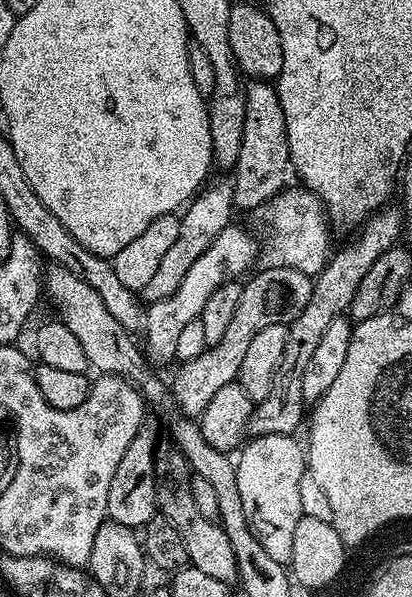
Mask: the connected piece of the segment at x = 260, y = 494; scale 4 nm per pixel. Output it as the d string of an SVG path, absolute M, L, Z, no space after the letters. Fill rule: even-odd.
M272 433L244 442L236 458L239 479L239 499L243 499L243 515L251 527L251 535L259 539L263 551L275 559L275 563L288 566L295 527L302 517L299 503L299 479L307 472L307 453L288 433Z

